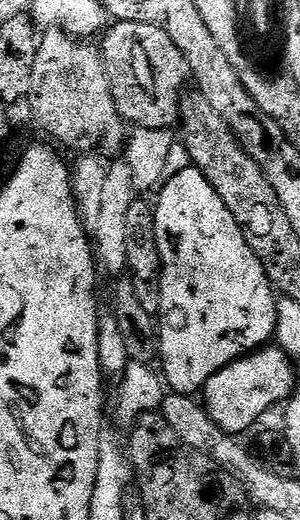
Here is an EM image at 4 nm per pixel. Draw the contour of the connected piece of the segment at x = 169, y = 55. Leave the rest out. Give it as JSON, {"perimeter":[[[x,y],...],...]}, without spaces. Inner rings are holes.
{"perimeter":[[[118,20],[101,35],[100,41],[103,67],[123,122],[134,128],[173,127],[179,121],[180,103],[192,75],[184,52],[172,44],[172,36],[147,22]]]}

